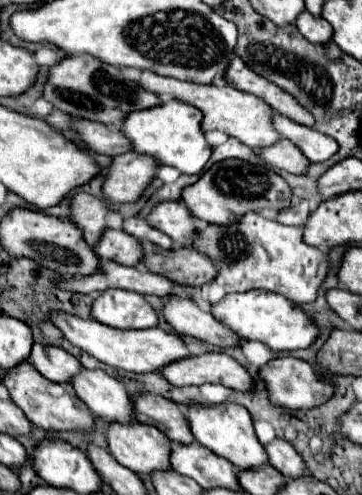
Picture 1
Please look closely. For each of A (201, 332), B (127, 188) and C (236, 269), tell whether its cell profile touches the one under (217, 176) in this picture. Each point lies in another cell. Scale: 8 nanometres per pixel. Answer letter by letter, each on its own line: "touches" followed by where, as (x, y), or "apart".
A: apart
B: apart
C: touches (234, 221)

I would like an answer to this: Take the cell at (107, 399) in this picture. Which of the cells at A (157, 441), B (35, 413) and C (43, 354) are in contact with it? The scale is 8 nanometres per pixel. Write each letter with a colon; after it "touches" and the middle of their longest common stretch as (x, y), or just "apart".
A: touches (121, 423)
B: touches (81, 400)
C: touches (76, 375)

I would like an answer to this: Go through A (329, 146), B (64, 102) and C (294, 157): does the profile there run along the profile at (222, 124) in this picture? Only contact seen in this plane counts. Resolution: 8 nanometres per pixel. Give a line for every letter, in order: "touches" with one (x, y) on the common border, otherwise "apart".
A: touches (275, 128)
B: touches (150, 92)
C: touches (270, 145)

